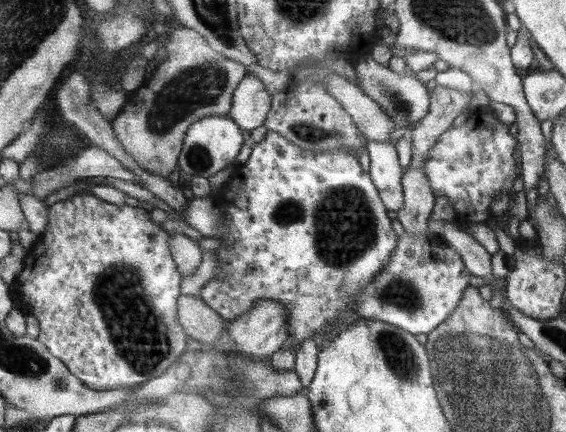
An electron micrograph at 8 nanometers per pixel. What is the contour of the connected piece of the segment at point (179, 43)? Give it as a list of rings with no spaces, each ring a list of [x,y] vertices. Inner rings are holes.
[[[170,28],[165,35],[167,37],[166,60],[160,62],[150,79],[134,91],[131,102],[125,102],[122,110],[111,121],[111,125],[116,139],[122,144],[121,147],[126,154],[129,154],[144,170],[169,178],[170,173],[176,168],[188,127],[204,117],[228,116],[234,89],[246,76],[247,70],[243,64],[230,60],[214,50],[206,39],[194,29]]]

